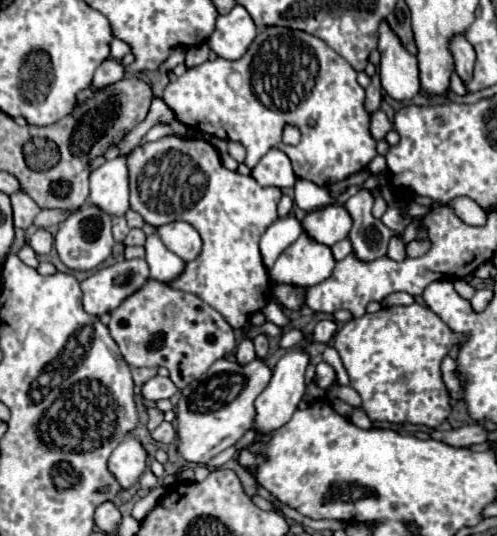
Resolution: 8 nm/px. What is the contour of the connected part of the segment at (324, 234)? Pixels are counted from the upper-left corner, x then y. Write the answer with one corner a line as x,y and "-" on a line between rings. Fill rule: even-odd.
334,204
308,212
302,218
302,228
314,242
332,246
348,236
352,228
352,220
344,206

